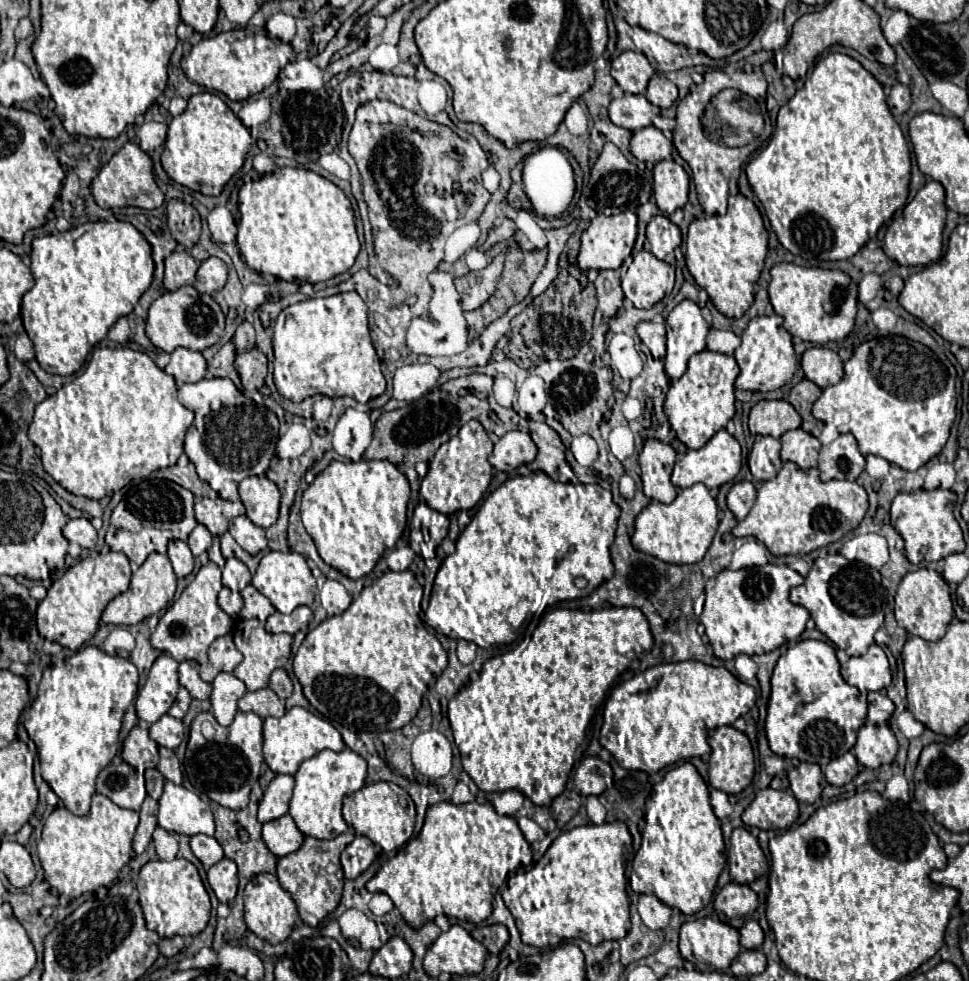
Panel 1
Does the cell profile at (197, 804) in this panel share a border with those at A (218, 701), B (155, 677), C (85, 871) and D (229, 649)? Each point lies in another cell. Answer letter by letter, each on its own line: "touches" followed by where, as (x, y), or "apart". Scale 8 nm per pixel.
A: apart
B: apart
C: apart
D: apart

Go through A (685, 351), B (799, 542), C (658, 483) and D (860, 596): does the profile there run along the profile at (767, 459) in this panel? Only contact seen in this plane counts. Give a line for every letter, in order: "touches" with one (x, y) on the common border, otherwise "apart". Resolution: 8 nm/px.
A: apart
B: touches (774, 476)
C: apart
D: apart

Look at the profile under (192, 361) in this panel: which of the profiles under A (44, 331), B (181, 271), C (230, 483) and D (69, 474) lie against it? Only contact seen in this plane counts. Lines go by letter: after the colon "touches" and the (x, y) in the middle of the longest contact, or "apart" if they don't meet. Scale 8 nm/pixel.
A: apart
B: apart
C: touches (191, 382)
D: touches (171, 375)

